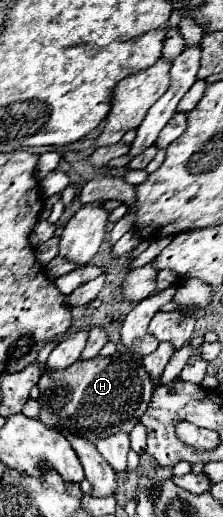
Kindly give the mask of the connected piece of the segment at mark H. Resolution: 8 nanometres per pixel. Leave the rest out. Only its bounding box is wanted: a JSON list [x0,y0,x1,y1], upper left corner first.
[38,350,154,442]

